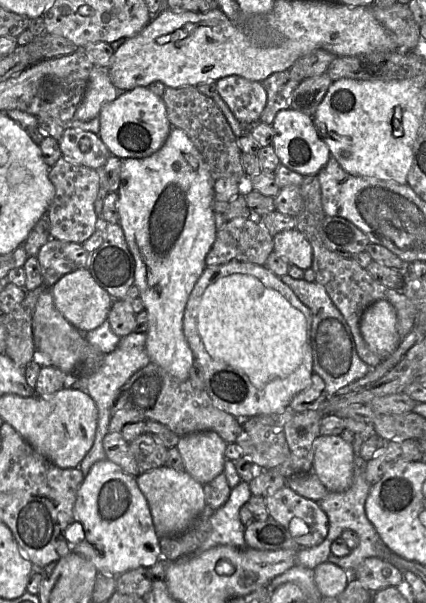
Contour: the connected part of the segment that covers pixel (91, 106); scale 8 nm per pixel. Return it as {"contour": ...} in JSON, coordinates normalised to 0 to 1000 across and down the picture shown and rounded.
{"contour":[[[221,109],[195,166],[176,187],[176,196],[188,201],[228,196],[237,177],[275,163],[284,153],[265,141],[254,113]]]}

